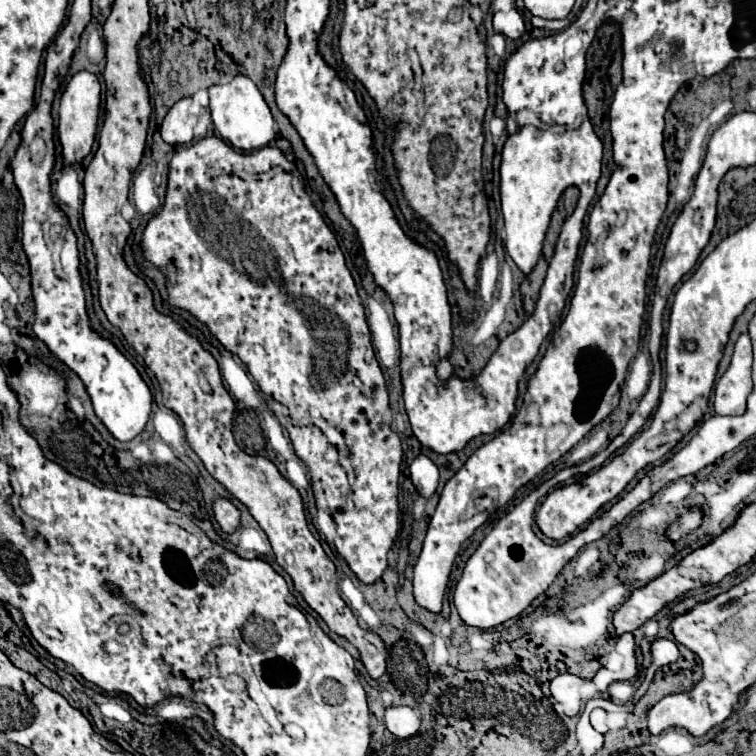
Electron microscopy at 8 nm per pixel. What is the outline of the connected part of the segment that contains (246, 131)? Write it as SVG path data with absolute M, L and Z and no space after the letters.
M239 74L229 84L211 86L209 98L211 98L209 110L213 124L219 130L221 138L231 142L231 146L241 150L257 150L267 146L275 138L275 120L271 116L271 110L263 100L263 94L249 76Z

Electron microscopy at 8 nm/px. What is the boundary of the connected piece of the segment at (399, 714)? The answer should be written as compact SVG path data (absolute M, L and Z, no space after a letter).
M399 706L399 708L387 708L385 724L389 732L395 734L397 738L411 738L417 734L421 722L411 708Z

